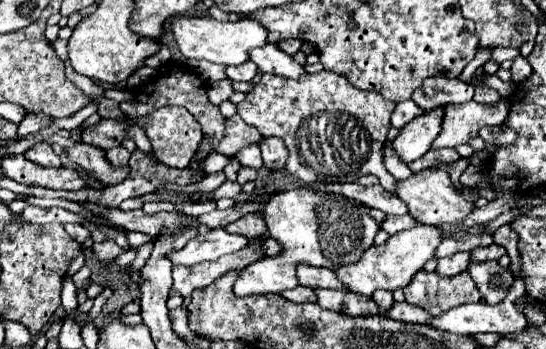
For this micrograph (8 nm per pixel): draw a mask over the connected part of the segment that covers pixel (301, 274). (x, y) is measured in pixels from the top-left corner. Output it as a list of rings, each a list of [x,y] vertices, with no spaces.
[[[296,264],[296,278],[302,286],[308,286],[308,288],[346,290],[344,284],[340,284],[340,280],[330,268],[314,268],[308,264]]]

